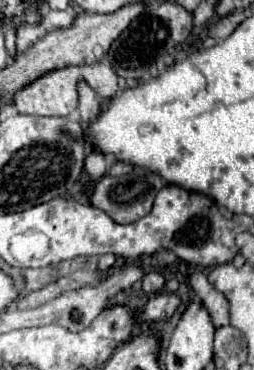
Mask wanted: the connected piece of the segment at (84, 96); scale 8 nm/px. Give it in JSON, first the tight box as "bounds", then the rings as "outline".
{"bounds":[77,80,99,128],"outline":[[[85,80],[77,82],[77,94],[79,94],[77,110],[81,116],[81,124],[83,124],[83,128],[87,128],[87,124],[99,112],[99,100],[97,100],[97,94],[93,92],[93,88],[89,88],[89,84],[85,84]]]}

